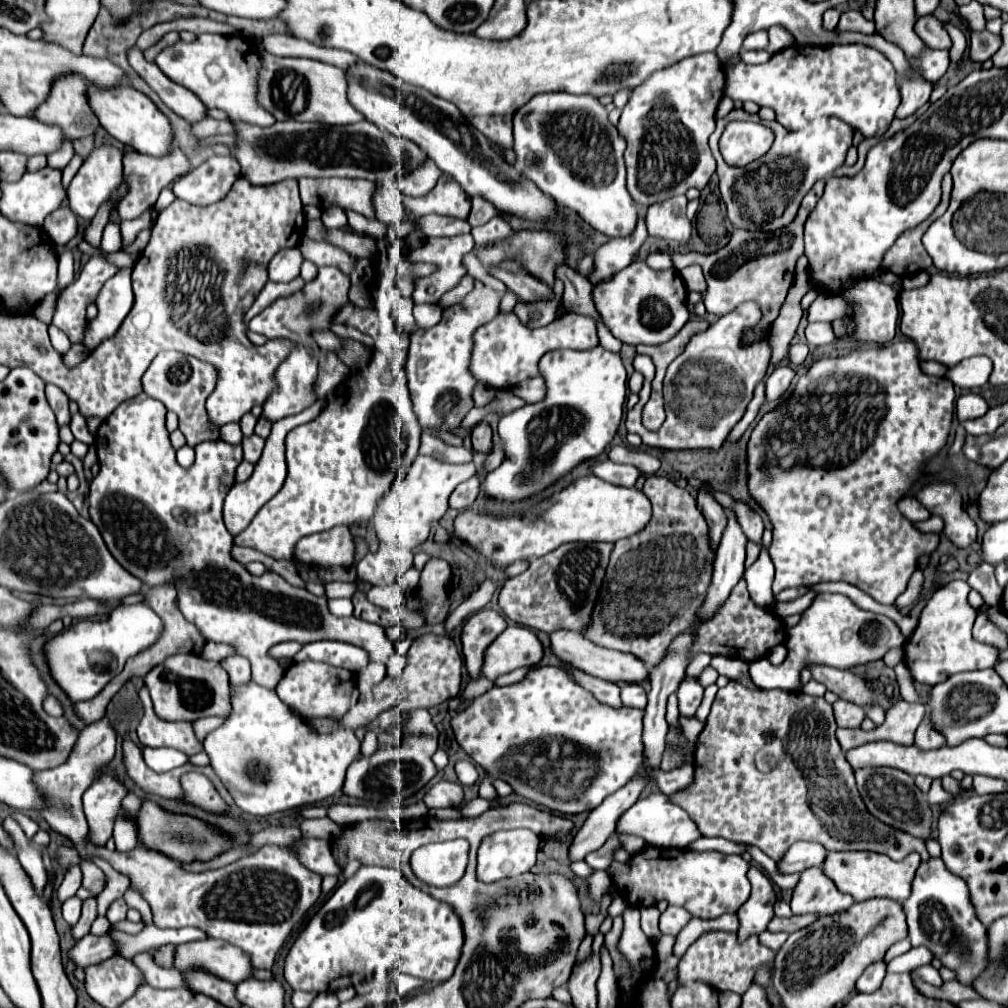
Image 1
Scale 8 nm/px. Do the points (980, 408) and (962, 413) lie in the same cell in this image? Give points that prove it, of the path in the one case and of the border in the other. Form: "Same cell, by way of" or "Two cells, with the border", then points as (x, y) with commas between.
Same cell, by way of (972, 413)

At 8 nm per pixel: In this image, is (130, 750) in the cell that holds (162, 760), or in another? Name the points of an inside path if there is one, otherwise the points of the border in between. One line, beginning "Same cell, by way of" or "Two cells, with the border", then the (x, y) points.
Two cells, with the border (142, 749), (143, 758)

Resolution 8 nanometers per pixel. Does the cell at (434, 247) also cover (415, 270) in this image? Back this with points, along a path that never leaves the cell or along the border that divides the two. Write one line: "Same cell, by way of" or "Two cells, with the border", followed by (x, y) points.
Two cells, with the border (406, 260), (411, 262), (428, 262), (436, 265), (436, 272), (434, 274), (426, 278), (419, 278), (415, 282), (413, 294)

